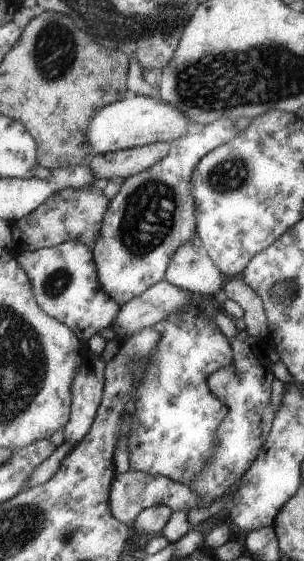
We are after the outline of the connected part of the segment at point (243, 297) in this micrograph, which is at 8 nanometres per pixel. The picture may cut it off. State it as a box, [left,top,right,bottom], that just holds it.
[223,278,268,340]

